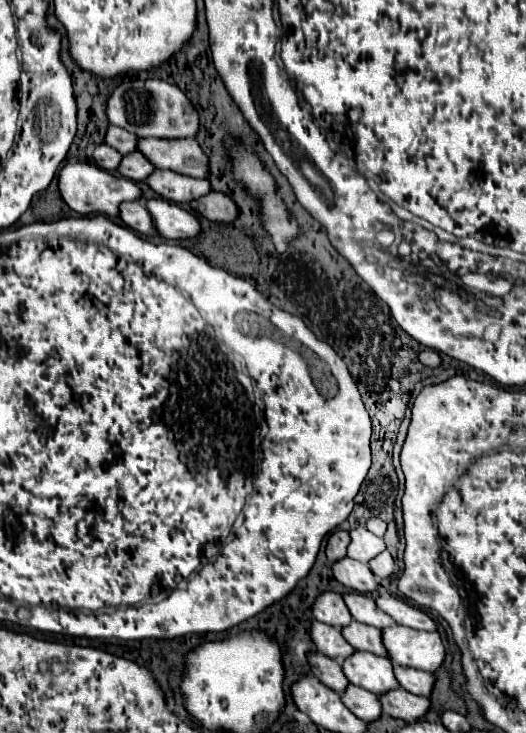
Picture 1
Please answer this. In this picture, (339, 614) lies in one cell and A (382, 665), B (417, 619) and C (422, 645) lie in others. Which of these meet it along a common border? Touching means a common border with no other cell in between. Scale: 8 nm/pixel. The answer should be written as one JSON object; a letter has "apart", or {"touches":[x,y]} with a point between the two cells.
{"A":"apart","B":"apart","C":"apart"}

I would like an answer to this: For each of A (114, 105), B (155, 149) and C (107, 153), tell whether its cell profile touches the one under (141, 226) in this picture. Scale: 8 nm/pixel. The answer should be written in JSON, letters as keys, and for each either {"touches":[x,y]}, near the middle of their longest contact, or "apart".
{"A":"apart","B":"apart","C":"apart"}

